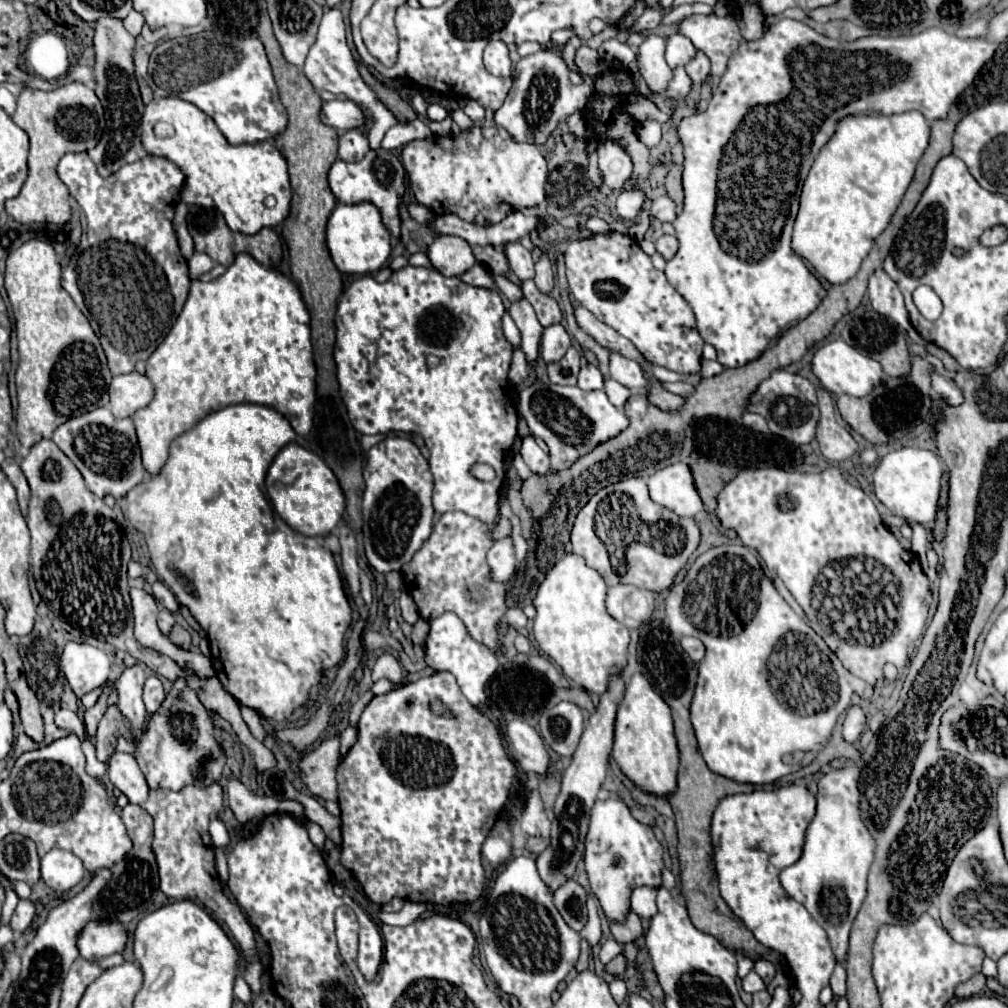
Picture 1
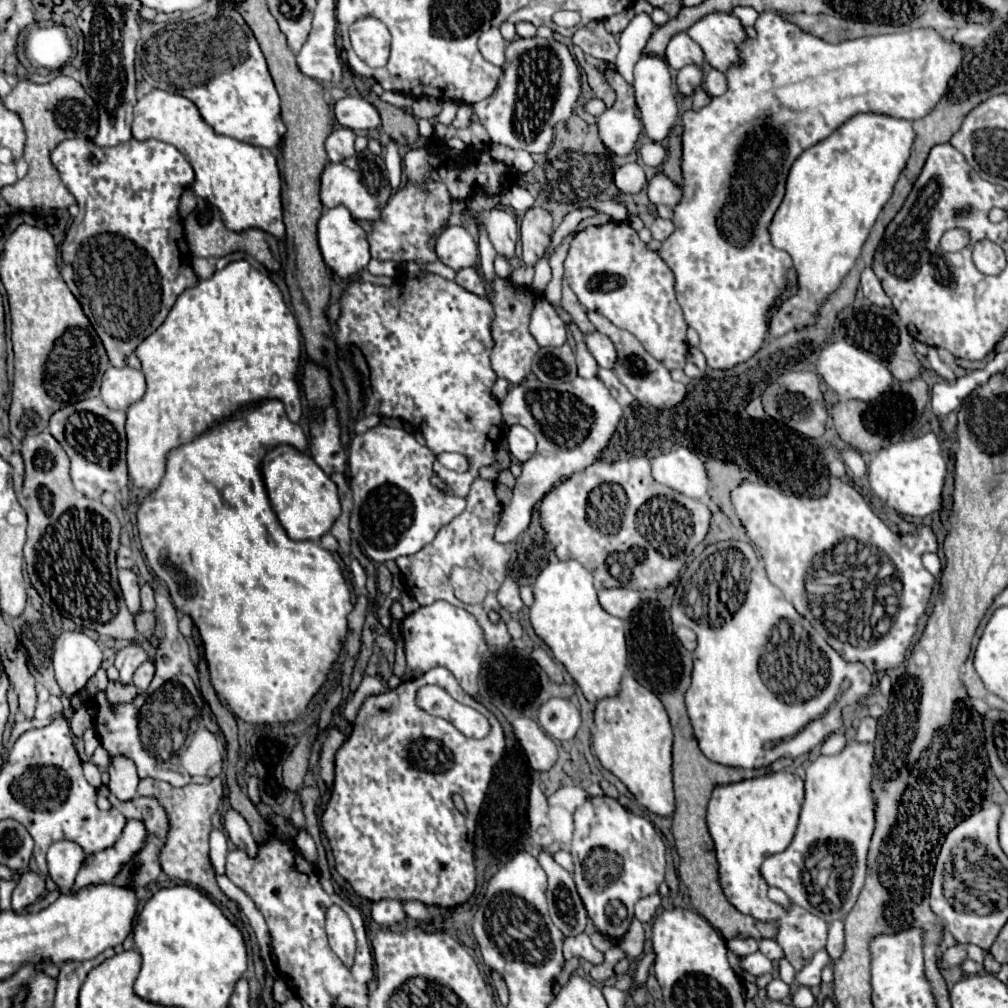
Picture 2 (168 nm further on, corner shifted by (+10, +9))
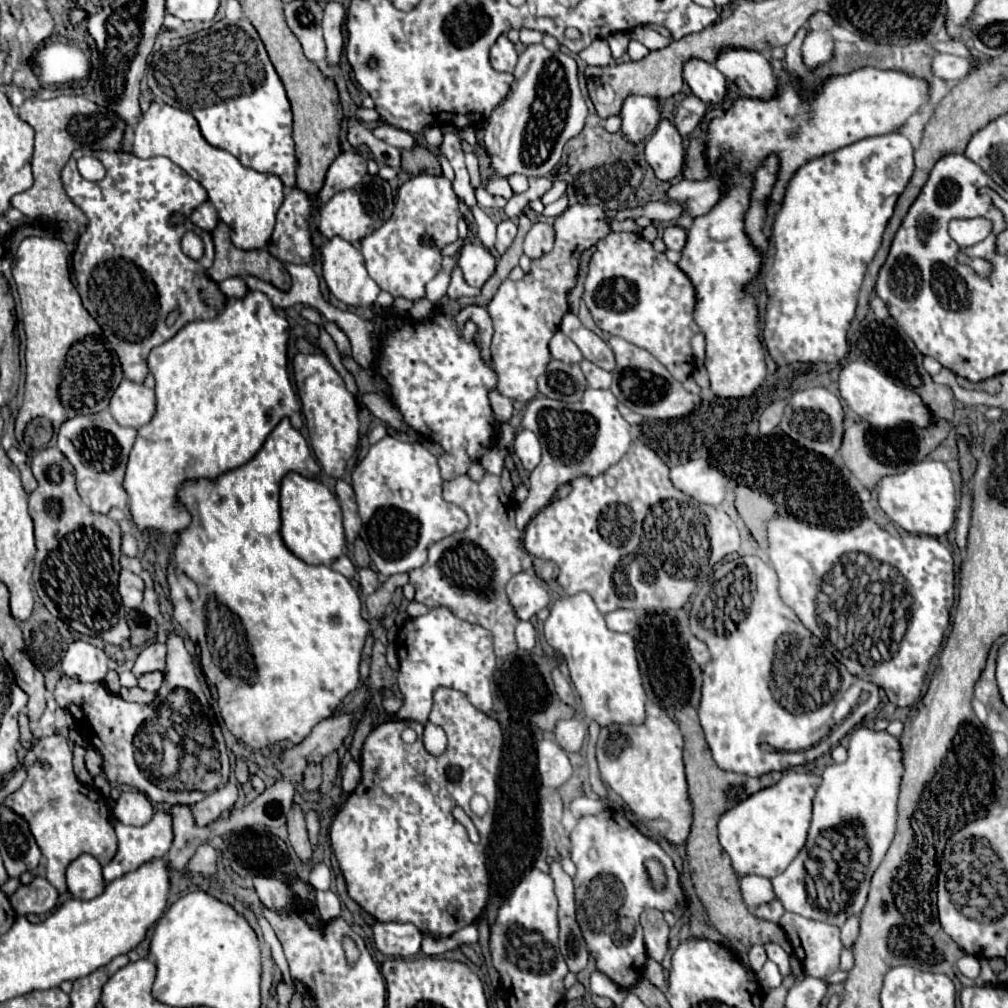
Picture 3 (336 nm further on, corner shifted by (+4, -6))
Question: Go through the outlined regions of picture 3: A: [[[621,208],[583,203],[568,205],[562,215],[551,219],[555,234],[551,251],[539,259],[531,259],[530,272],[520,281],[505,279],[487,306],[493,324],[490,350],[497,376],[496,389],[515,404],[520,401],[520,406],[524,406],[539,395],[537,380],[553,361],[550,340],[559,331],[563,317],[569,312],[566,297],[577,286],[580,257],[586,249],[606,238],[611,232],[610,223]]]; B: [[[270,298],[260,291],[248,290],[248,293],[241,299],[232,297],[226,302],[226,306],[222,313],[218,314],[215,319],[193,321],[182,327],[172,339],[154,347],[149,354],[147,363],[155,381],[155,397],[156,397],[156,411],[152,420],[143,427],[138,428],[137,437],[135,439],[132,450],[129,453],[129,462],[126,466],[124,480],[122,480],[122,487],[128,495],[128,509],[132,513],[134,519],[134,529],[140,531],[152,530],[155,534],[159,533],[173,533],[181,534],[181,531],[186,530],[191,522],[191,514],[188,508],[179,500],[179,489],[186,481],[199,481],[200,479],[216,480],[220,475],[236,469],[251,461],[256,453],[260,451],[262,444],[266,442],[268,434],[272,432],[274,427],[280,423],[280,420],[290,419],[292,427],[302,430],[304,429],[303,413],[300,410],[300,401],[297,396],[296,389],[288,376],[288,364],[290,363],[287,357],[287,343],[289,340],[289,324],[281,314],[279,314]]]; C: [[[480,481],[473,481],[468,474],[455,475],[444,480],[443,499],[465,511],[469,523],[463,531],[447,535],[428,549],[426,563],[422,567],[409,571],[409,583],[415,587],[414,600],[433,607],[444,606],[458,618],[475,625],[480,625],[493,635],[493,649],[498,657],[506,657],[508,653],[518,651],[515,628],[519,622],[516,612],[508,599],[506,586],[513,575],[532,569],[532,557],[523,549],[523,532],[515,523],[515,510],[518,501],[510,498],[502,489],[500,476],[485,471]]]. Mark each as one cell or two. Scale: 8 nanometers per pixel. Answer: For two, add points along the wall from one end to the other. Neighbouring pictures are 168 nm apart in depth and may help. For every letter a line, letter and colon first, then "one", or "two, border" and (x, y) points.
A: one
B: one
C: one

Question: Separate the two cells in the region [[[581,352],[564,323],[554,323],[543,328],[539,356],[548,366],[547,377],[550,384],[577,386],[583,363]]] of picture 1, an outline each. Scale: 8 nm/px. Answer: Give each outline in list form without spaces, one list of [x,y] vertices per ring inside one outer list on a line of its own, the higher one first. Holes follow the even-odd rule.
[[[554,323],[543,328],[539,356],[546,364],[560,361],[569,347],[575,345],[564,323]]]
[[[573,345],[566,350],[560,361],[547,364],[547,377],[550,384],[562,386],[577,386],[578,374],[583,363],[582,353],[578,345]]]

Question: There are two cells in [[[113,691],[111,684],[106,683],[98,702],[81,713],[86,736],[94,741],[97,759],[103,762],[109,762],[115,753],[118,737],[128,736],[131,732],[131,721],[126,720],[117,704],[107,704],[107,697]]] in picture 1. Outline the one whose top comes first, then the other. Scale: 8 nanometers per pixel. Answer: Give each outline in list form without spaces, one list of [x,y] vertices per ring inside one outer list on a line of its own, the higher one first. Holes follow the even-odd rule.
[[[109,682],[106,683],[102,695],[98,698],[98,702],[96,702],[93,707],[83,709],[81,715],[85,725],[87,738],[94,740],[98,724],[103,718],[104,712],[109,707],[107,704],[107,697],[113,691],[114,689],[111,688],[111,684]]]
[[[109,705],[104,712],[97,727],[97,733],[94,738],[97,759],[103,762],[109,762],[109,758],[115,753],[118,737],[128,736],[131,732],[131,721],[120,712],[115,705]]]

